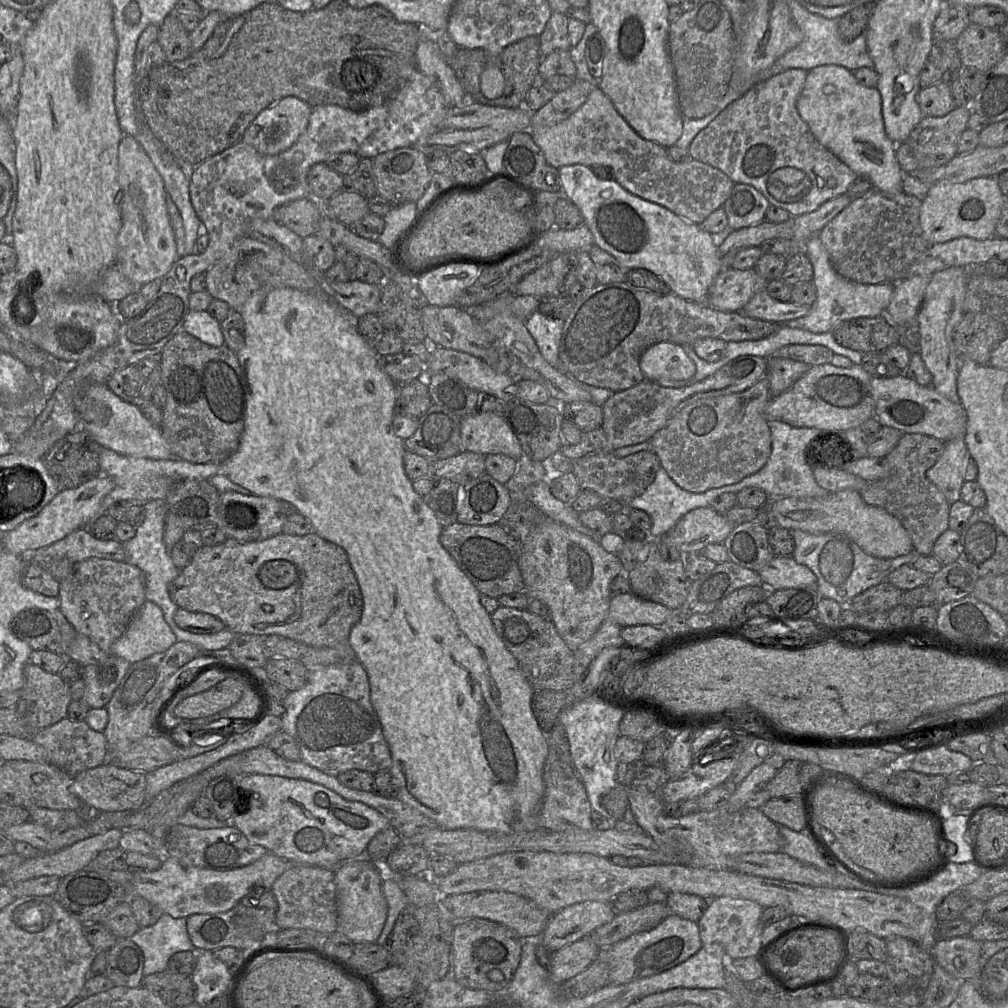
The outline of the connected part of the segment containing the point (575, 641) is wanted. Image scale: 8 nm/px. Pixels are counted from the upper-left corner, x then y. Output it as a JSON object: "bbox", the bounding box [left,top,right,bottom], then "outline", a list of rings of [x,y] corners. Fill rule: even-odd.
{"bbox":[518,517,623,652],"outline":[[[549,517],[534,526],[521,543],[518,566],[525,585],[525,592],[531,599],[538,599],[549,609],[549,618],[557,633],[574,652],[588,641],[599,629],[608,615],[612,580],[623,573],[623,566],[615,553],[605,551],[598,541],[568,526],[559,524]]]}

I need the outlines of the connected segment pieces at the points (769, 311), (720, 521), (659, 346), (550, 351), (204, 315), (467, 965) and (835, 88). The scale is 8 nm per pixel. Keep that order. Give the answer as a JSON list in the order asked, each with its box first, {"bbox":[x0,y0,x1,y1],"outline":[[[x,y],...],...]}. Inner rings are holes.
[{"bbox":[741,289,810,324],"outline":[[[762,289],[752,296],[741,313],[766,322],[786,324],[807,315],[809,310],[810,306],[775,300],[769,296],[765,289]]]},{"bbox":[666,506,735,555],"outline":[[[711,506],[685,514],[666,535],[683,555],[698,553],[713,543],[723,543],[735,527]]]},{"bbox":[639,342,696,380],"outline":[[[660,342],[648,347],[640,356],[639,367],[646,380],[686,380],[694,376],[696,367],[682,345]]]},{"bbox":[526,310,564,369],"outline":[[[535,310],[526,319],[526,328],[535,340],[540,353],[553,367],[559,369],[558,348],[564,320],[547,317]]]},{"bbox":[183,310,225,346],"outline":[[[190,310],[183,324],[183,331],[209,346],[225,346],[220,323],[207,310]]]},{"bbox":[452,918,524,992],"outline":[[[473,918],[456,925],[452,938],[452,977],[470,989],[486,990],[488,992],[503,992],[511,982],[521,960],[524,940],[512,929],[499,923],[483,918]],[[491,970],[500,970],[503,979],[495,982],[488,976]]]},{"bbox":[797,65,905,193],"outline":[[[821,65],[808,71],[797,110],[818,142],[857,175],[867,176],[883,193],[903,192],[905,174],[896,159],[896,145],[885,133],[882,97],[876,87],[861,85],[853,71],[839,65]]]}]

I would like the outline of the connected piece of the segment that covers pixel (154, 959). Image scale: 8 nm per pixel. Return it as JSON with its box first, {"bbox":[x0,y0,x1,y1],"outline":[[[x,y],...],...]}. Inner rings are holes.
{"bbox":[130,913,196,976],"outline":[[[166,913],[155,924],[141,927],[130,939],[143,952],[144,976],[168,969],[173,954],[196,950],[187,932],[187,918],[173,918]]]}

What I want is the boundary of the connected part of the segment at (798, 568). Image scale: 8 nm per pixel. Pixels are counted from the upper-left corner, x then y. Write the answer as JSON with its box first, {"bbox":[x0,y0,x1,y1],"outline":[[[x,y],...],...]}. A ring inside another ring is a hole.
{"bbox":[758,556,816,590],"outline":[[[792,556],[774,557],[767,565],[758,571],[762,584],[768,590],[788,588],[814,588],[816,576],[805,565],[798,564]]]}

